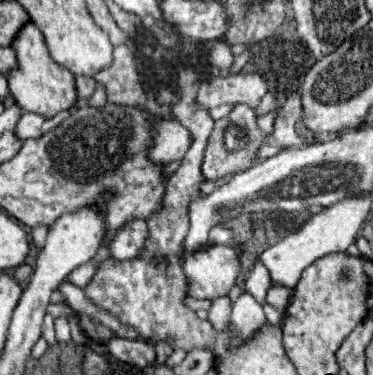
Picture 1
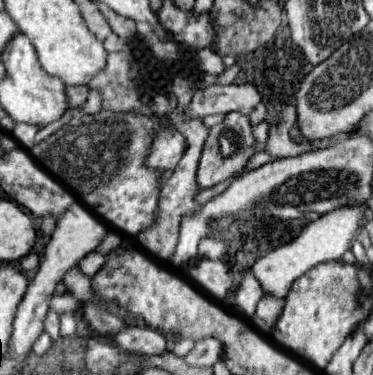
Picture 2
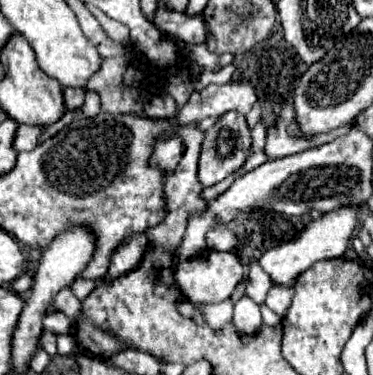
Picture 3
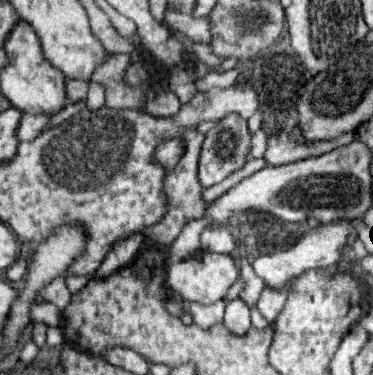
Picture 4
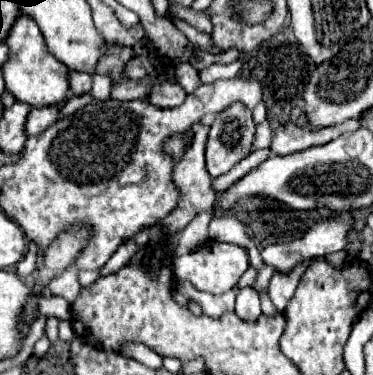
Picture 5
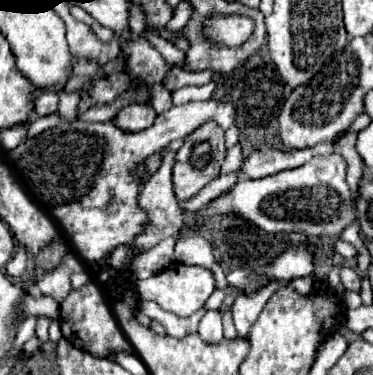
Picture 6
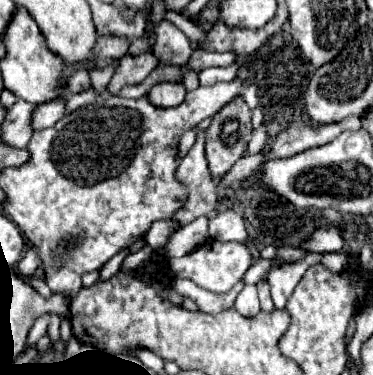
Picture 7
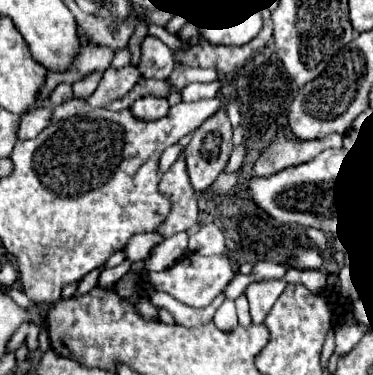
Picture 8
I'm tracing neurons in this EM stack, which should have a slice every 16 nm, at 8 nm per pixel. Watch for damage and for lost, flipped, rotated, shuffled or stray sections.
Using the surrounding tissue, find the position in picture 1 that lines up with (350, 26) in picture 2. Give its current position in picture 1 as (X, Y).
(352, 23)

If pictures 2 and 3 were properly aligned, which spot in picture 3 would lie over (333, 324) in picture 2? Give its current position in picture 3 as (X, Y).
(342, 313)

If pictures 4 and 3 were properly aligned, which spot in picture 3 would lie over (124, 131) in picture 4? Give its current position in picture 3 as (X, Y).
(123, 135)

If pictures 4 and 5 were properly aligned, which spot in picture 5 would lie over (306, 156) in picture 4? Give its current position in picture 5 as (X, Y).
(312, 144)

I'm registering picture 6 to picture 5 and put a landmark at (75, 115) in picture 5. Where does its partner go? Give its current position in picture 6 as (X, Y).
(38, 138)

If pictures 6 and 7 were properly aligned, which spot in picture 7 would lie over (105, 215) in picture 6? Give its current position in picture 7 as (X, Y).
(142, 191)

